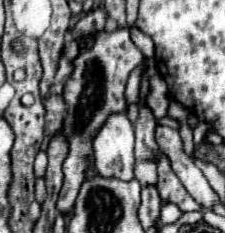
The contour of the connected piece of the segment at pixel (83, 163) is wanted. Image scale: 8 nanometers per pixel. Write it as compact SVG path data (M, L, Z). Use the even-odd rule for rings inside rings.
M119 28L111 34L107 32L99 32L95 34L95 46L89 50L81 50L81 54L73 60L73 74L65 86L65 100L67 100L67 116L63 118L63 132L69 138L69 156L63 164L63 188L59 192L57 198L57 212L71 214L79 188L83 184L83 170L87 170L87 166L93 166L93 136L97 134L99 126L103 126L103 122L115 114L115 112L125 112L127 110L127 102L123 102L123 90L129 78L129 72L139 66L143 62L143 54L141 50L131 42L129 30Z

